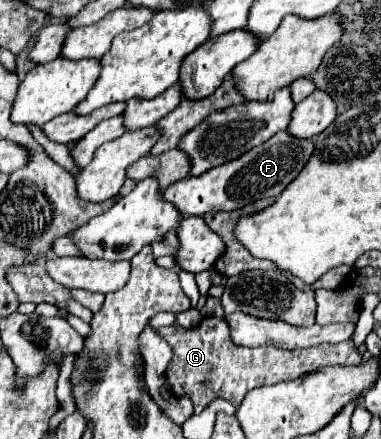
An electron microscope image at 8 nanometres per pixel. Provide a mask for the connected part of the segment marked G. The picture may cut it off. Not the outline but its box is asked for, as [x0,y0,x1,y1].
[158,318,362,414]

